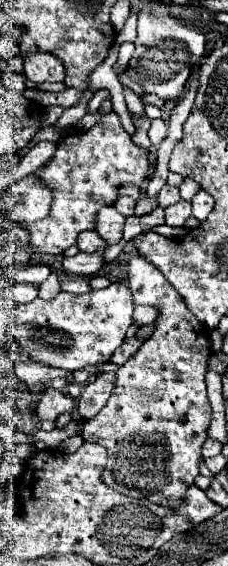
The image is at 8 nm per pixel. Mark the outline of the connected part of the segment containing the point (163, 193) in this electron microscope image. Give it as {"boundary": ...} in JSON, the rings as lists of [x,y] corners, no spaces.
{"boundary":[[[165,185],[161,191],[159,191],[159,207],[169,207],[173,203],[177,203],[181,197],[179,197],[179,187],[173,187],[173,185]]]}

